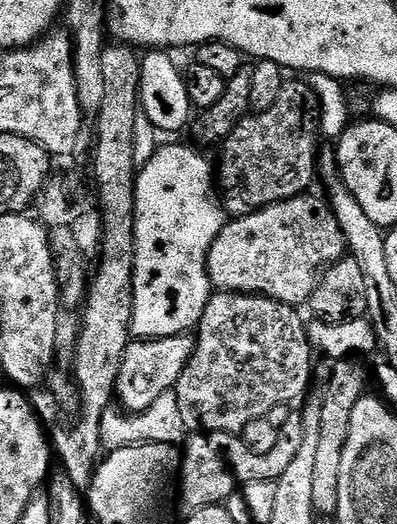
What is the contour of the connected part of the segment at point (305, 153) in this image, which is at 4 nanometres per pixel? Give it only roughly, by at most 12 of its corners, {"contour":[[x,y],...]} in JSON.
{"contour":[[285,83],[219,149],[229,217],[317,179],[319,98]]}

